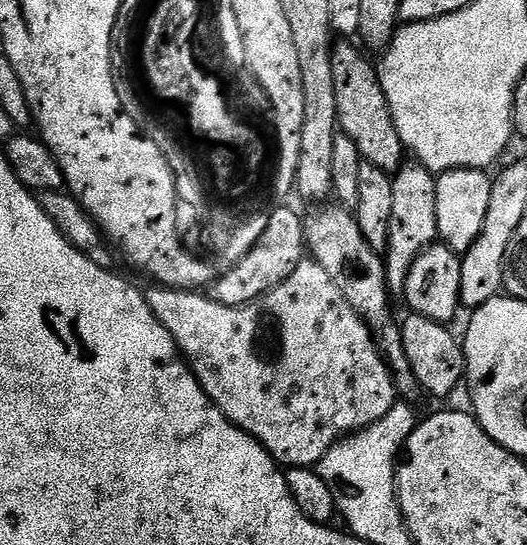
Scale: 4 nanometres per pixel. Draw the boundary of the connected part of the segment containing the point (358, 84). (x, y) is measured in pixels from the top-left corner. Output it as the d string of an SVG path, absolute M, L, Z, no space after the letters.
M338 43L332 52L332 83L336 83L338 127L348 135L348 139L352 139L352 143L356 143L356 151L360 151L363 161L393 175L404 164L404 146L396 131L396 123L392 119L392 111L388 107L375 62L373 65L365 57L367 54L355 45Z

